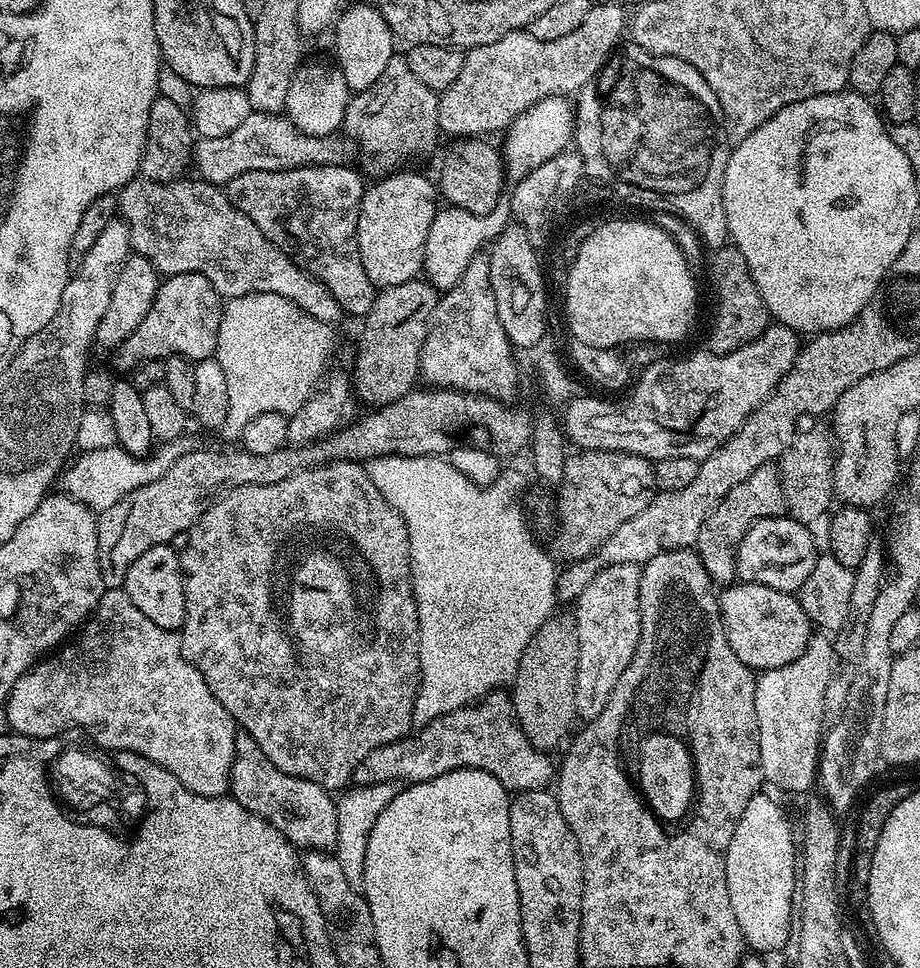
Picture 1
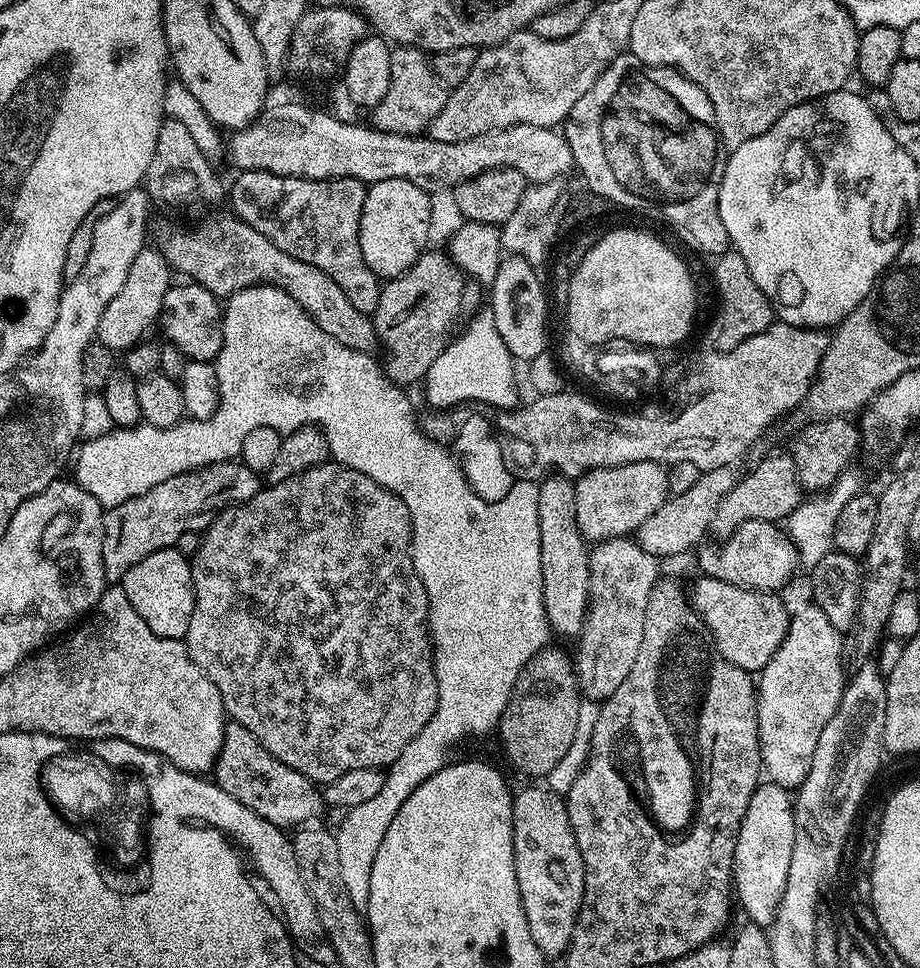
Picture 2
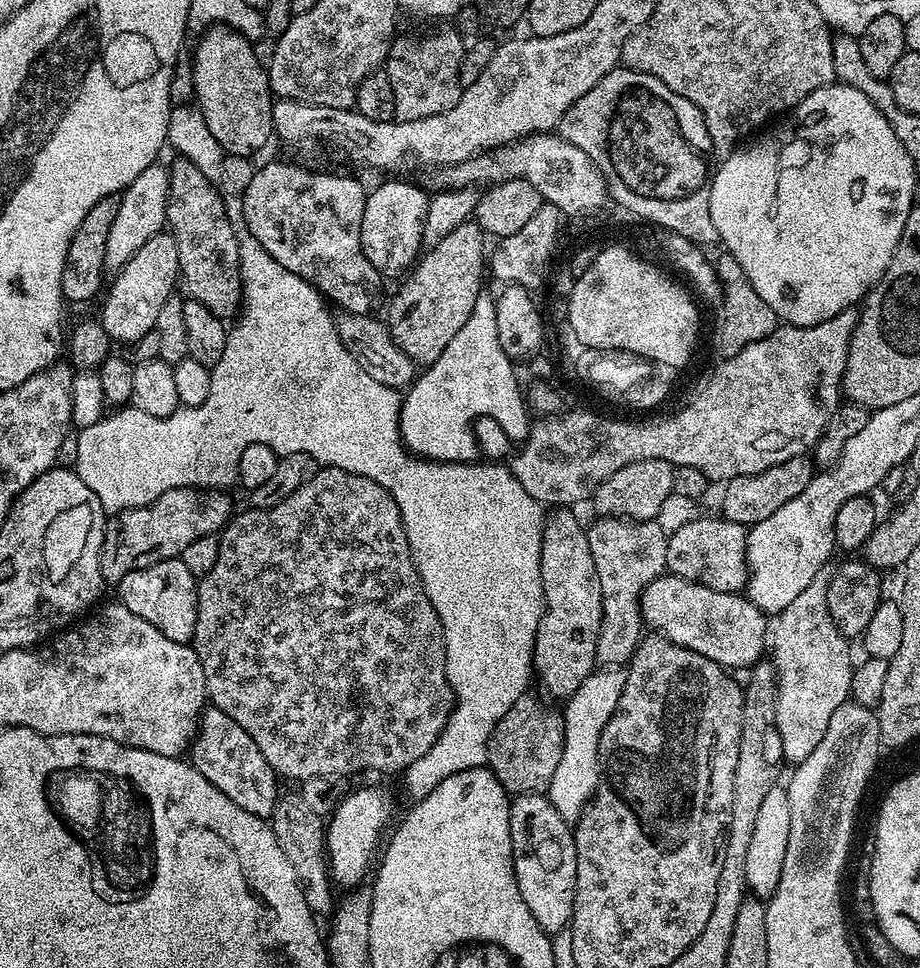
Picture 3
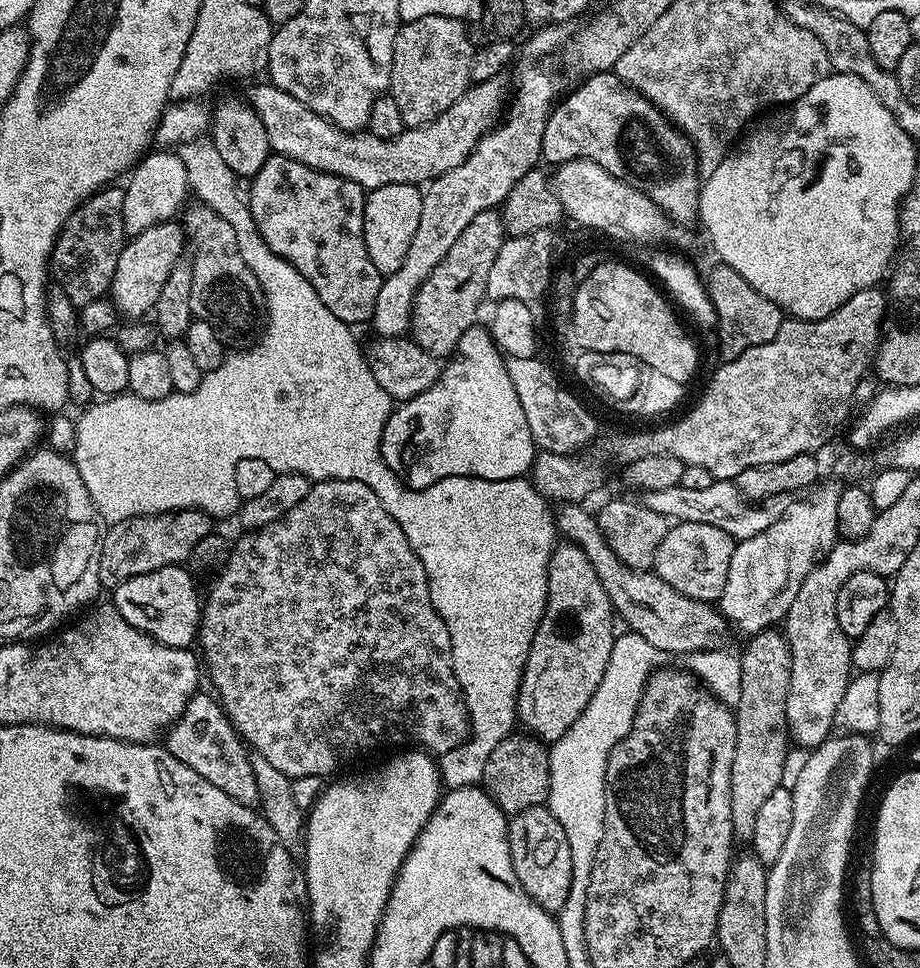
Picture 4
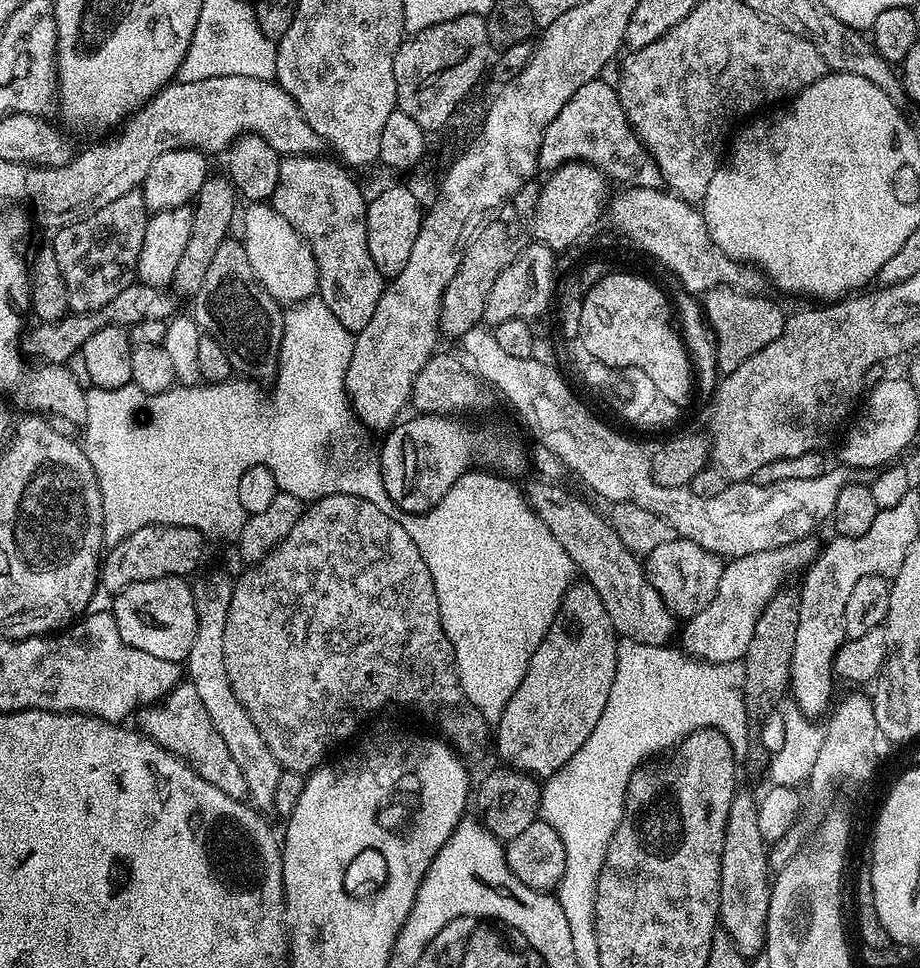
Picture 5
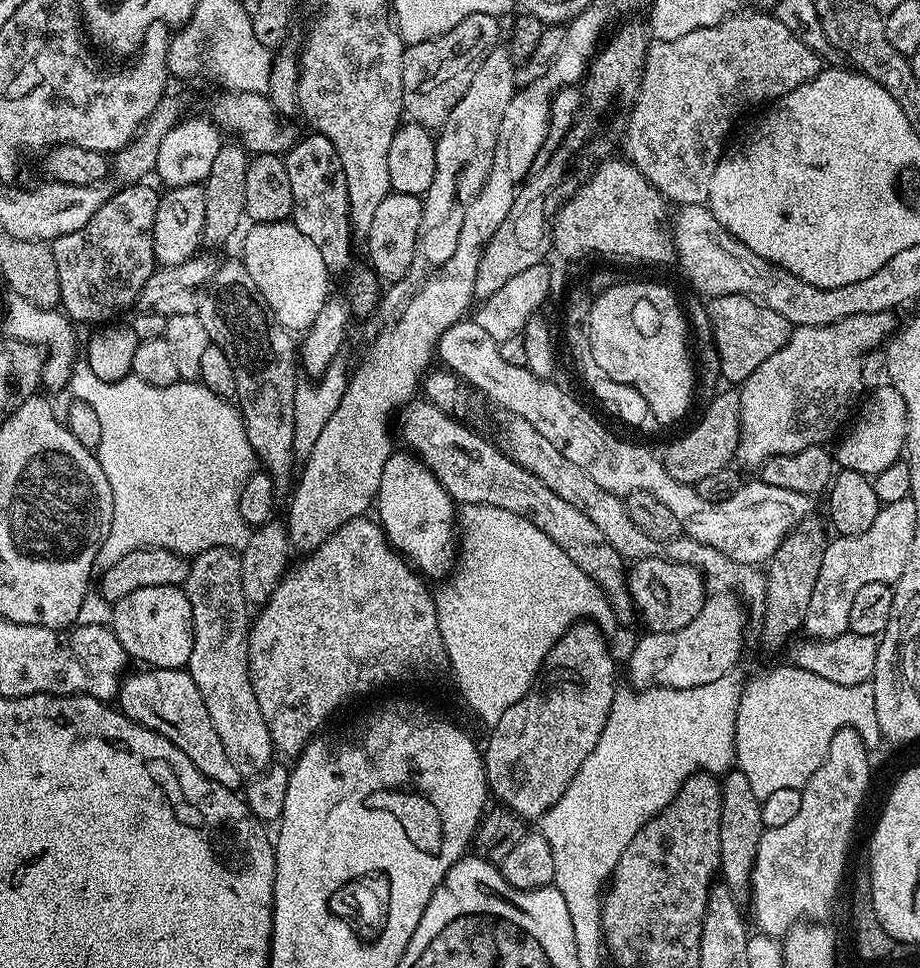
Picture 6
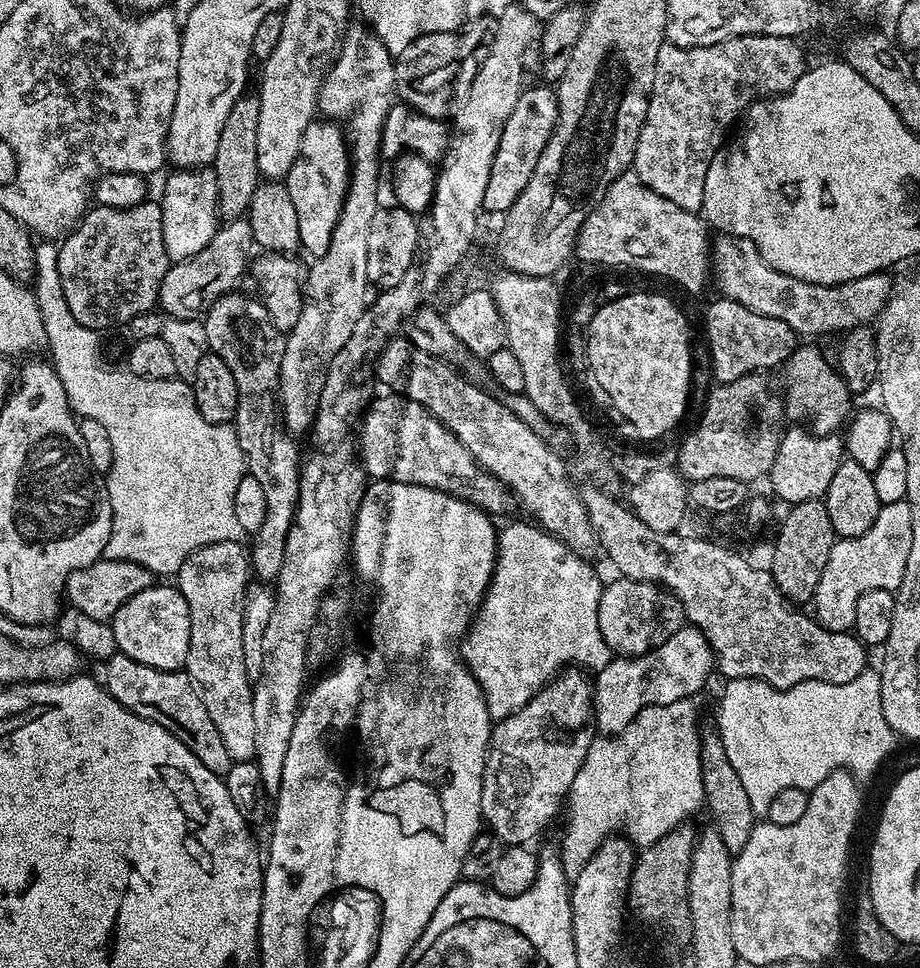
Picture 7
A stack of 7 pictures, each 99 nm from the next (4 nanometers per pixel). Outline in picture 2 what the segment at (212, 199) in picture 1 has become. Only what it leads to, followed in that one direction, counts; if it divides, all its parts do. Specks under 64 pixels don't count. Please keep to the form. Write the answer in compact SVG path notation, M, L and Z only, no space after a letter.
M227 215L212 216L197 228L176 228L165 234L162 251L173 273L180 275L181 272L184 275L181 277L201 284L217 298L227 298L235 292L253 288L255 284L272 284L290 294L290 298L294 298L330 338L342 342L342 346L366 353L377 347L376 327L372 325L371 315L354 307L330 274L322 274L318 266L295 260L239 216Z

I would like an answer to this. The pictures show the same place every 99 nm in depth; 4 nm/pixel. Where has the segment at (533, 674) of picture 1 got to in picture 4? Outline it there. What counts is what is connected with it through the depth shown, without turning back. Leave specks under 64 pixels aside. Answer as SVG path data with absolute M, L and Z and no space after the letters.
M531 734L508 736L491 745L484 761L486 790L505 814L515 814L547 805L552 762L545 741Z

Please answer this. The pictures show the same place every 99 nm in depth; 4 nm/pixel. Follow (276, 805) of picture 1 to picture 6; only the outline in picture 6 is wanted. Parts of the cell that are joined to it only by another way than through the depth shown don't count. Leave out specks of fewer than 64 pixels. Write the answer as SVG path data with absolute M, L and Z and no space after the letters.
M145 667L140 671L144 672L129 671L121 680L118 693L119 711L129 716L134 722L162 734L162 738L174 742L174 746L178 746L178 750L182 750L182 754L186 754L186 758L190 758L190 762L194 762L194 766L198 766L198 770L206 774L206 778L227 788L239 789L242 777L238 766L234 766L234 762L226 754L226 749L222 747L222 738L218 738L218 730L214 730L214 722L210 722L206 702L202 702L202 694L198 694L198 686L194 686L194 678L190 678L190 674L184 668Z

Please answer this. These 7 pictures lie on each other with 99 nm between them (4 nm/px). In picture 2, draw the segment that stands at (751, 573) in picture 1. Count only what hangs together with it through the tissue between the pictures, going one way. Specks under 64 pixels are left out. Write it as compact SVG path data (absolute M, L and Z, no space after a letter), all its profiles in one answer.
M770 520L742 522L742 526L738 526L728 540L705 543L695 553L696 560L700 563L699 571L712 580L726 582L730 586L746 590L755 592L780 590L780 587L795 574L796 568L798 569L798 557L791 540L786 538L781 529L779 532L776 528L779 527Z

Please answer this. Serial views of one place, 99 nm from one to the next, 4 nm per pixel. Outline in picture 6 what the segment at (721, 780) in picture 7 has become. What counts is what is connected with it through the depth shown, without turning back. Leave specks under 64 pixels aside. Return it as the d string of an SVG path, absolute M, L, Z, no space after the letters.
M732 770L723 777L720 785L722 794L722 822L720 823L720 870L722 883L728 887L734 898L744 902L752 891L752 871L758 842L764 833L760 799L754 794L746 774Z

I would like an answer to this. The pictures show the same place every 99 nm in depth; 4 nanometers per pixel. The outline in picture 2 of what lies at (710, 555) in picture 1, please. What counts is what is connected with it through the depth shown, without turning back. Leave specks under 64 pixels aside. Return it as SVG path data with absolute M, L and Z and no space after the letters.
M791 455L768 456L765 460L760 460L748 473L741 475L737 479L734 490L718 502L718 510L714 514L710 532L717 541L728 540L730 534L742 522L751 520L770 520L773 522L787 521L788 515L800 505L802 499L802 489L800 479L796 473L796 467Z

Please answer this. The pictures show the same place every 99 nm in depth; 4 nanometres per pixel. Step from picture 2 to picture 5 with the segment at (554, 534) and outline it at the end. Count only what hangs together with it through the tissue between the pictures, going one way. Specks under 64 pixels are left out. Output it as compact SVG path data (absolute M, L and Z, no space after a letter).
M574 582L566 590L550 630L534 650L530 666L514 698L506 702L500 719L494 724L494 748L507 767L526 776L552 776L590 738L590 730L598 726L610 686L614 686L616 645L618 637L598 590L587 582Z

